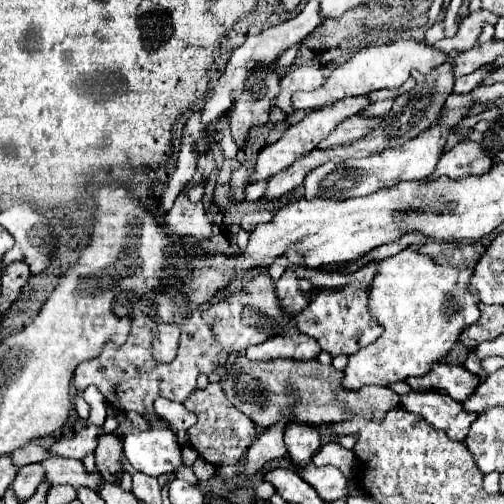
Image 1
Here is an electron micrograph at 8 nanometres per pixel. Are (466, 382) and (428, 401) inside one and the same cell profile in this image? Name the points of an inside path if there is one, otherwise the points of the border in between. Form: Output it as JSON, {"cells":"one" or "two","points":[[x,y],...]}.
{"cells":"two","points":[[411,391],[439,392],[440,394],[450,396],[450,398],[453,398],[454,400],[456,400],[456,402],[460,402]]}

